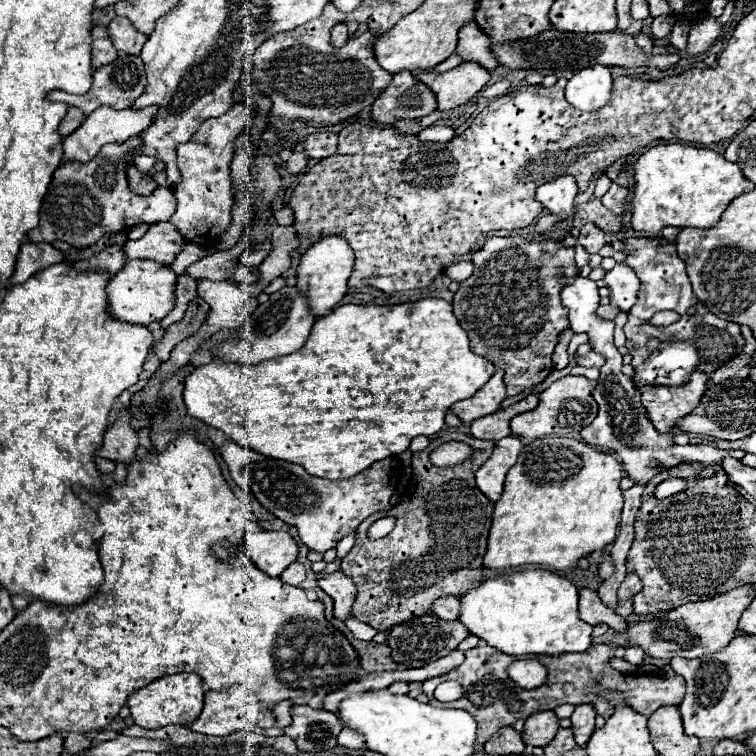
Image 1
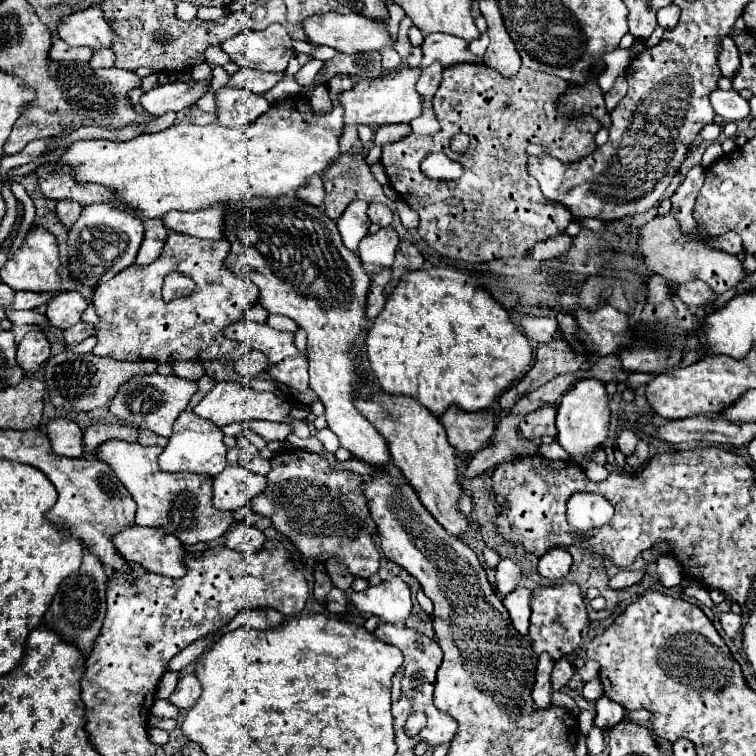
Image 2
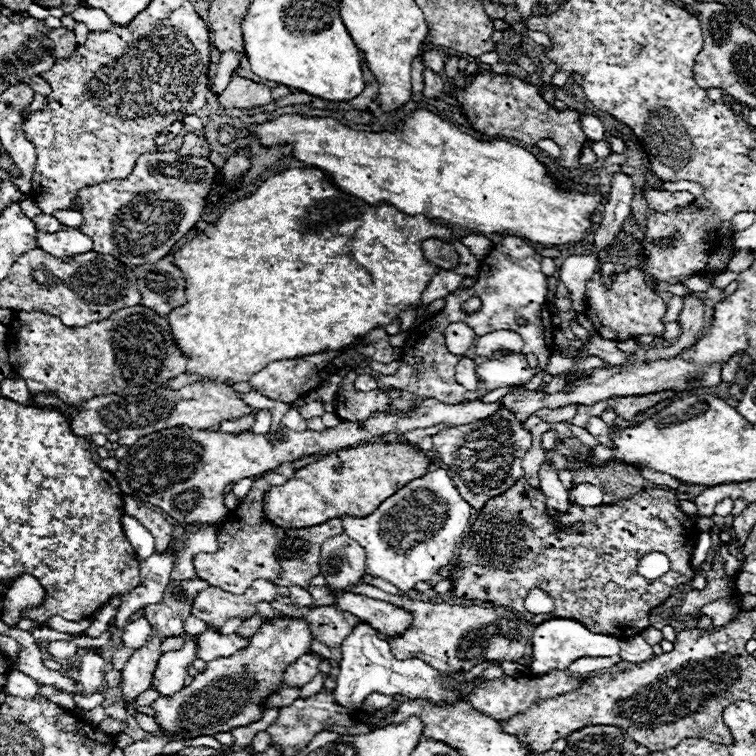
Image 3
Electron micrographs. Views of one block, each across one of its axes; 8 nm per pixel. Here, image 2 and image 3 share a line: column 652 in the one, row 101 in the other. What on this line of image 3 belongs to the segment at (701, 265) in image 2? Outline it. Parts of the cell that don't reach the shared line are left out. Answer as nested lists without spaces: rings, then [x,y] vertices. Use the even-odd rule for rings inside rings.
[[[232,76],[228,88],[220,94],[218,102],[224,108],[260,108],[274,102],[272,92],[266,84],[246,80],[242,76]]]

